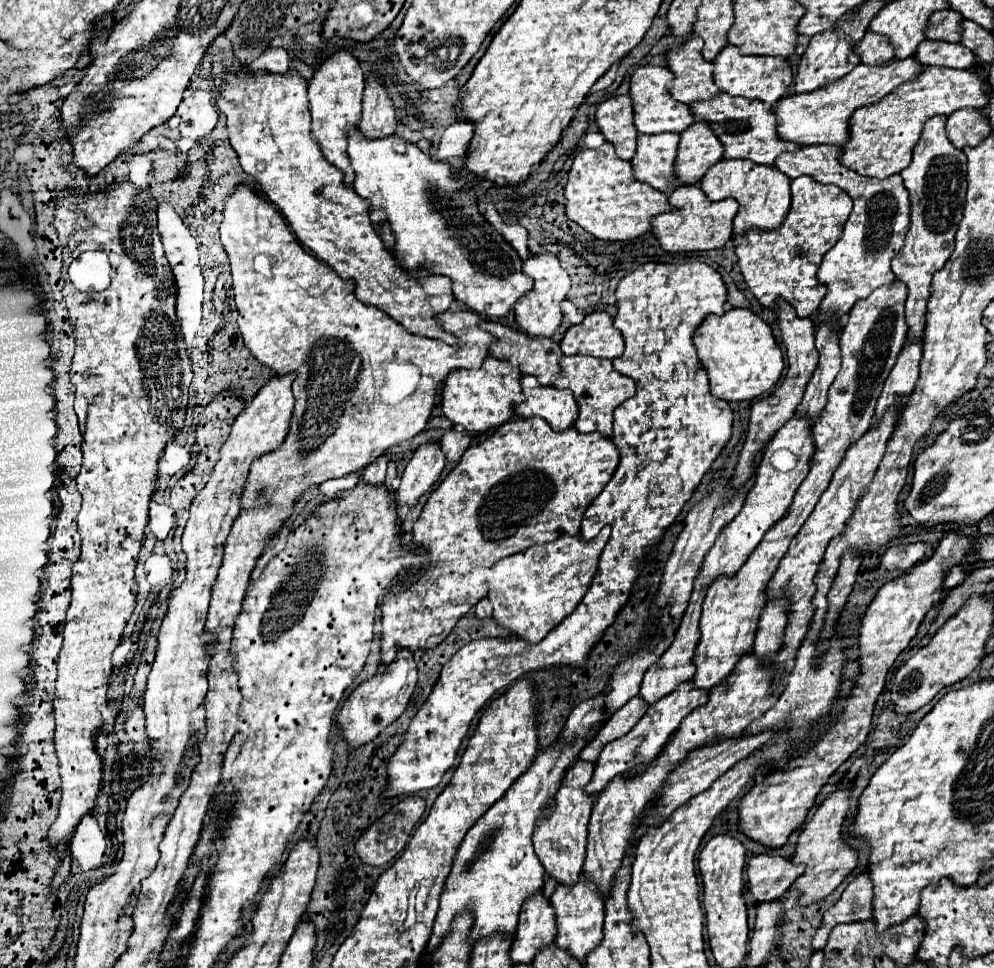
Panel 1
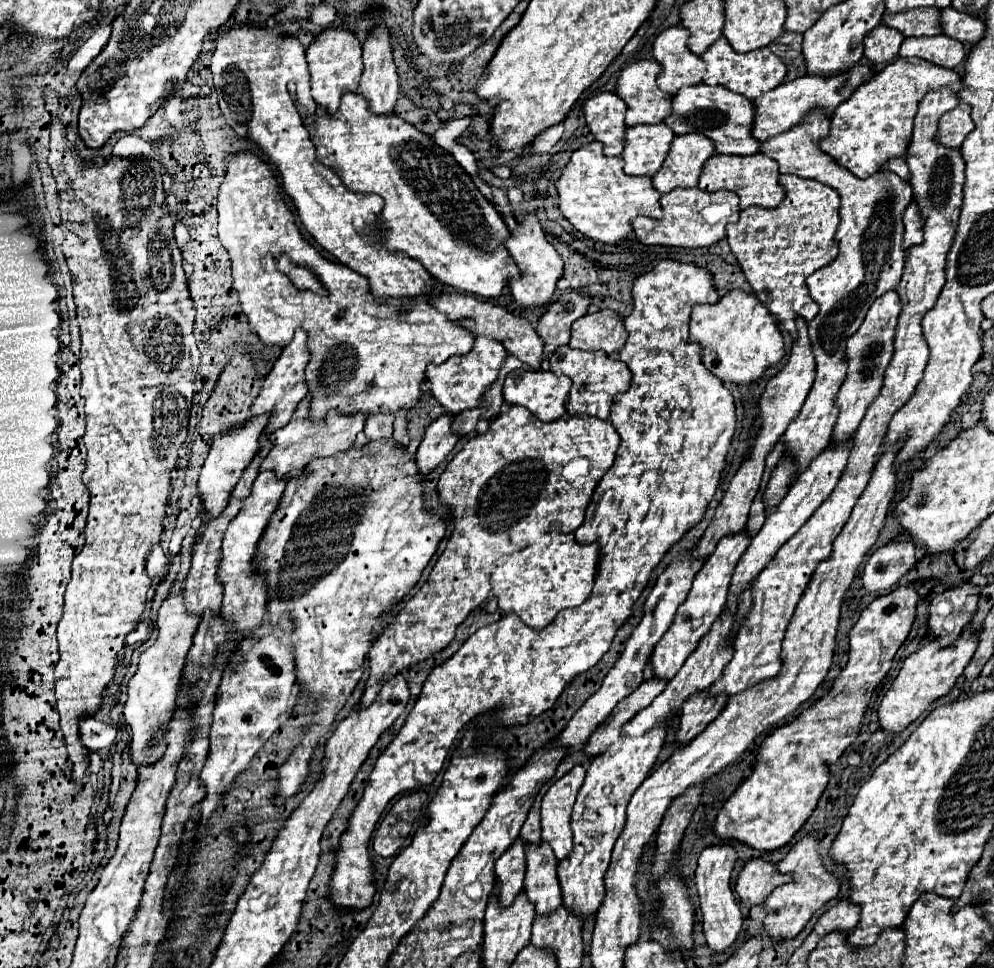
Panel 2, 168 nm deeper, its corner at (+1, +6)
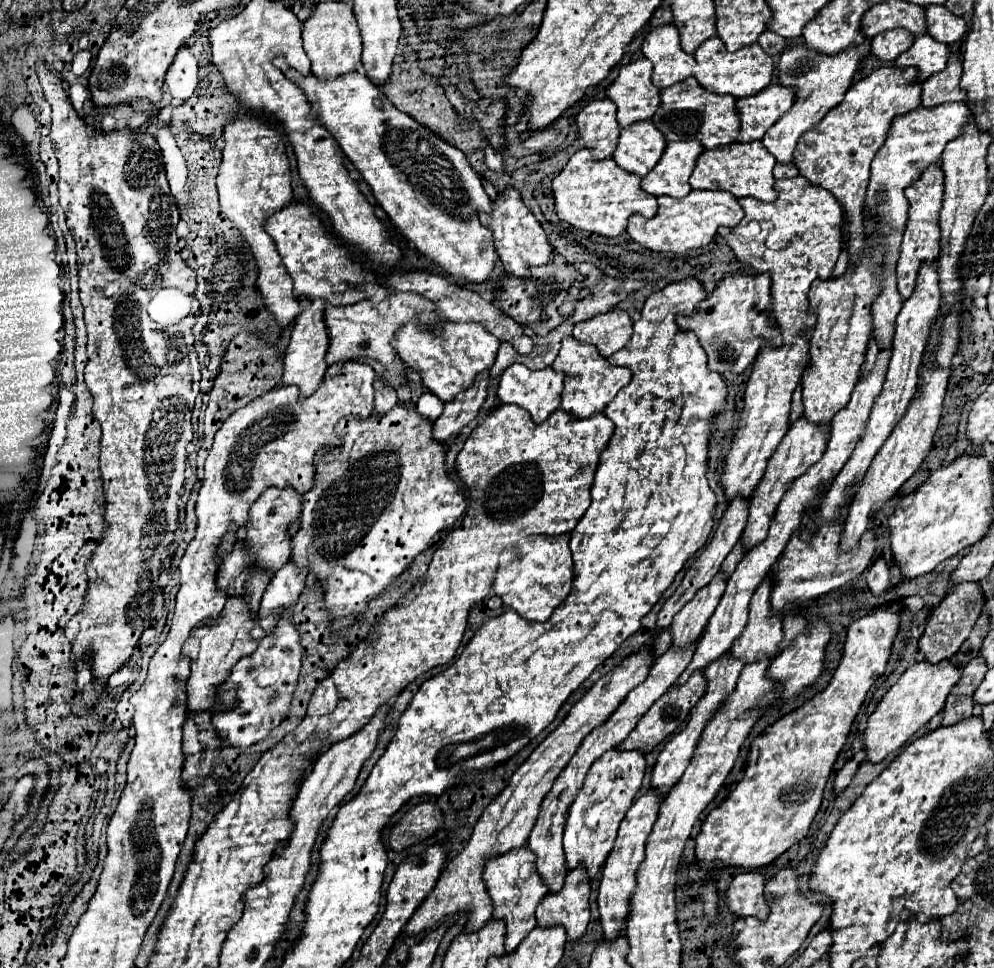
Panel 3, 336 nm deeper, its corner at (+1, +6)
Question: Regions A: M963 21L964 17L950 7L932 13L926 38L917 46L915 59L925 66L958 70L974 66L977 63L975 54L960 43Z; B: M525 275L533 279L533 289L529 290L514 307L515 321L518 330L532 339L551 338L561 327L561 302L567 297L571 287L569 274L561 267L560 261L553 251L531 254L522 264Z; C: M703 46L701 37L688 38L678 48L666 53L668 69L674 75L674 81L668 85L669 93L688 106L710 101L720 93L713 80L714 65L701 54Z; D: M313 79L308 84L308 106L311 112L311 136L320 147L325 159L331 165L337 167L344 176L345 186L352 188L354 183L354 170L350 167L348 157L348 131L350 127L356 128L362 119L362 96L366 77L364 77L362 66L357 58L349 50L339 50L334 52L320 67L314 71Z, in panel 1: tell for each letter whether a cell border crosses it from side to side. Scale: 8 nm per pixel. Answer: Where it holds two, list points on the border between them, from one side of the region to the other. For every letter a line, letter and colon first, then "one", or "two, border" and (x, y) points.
A: two, border (925, 38), (942, 40), (959, 42)
B: one
C: one
D: one

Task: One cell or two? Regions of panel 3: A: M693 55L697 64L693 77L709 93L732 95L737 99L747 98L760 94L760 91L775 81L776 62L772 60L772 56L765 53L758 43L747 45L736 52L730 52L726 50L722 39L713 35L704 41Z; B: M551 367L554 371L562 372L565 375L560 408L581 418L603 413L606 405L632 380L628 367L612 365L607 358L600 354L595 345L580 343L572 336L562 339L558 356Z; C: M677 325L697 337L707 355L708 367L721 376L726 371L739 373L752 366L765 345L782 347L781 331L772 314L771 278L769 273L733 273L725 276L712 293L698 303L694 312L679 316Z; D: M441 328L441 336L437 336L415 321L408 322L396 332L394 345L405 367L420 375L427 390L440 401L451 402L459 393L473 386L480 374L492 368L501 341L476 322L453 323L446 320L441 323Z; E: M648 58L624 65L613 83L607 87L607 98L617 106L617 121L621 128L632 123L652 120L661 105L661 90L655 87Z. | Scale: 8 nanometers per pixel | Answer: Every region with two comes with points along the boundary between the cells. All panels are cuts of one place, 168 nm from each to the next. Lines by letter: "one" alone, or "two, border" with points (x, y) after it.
A: one
B: one
C: one
D: one
E: one

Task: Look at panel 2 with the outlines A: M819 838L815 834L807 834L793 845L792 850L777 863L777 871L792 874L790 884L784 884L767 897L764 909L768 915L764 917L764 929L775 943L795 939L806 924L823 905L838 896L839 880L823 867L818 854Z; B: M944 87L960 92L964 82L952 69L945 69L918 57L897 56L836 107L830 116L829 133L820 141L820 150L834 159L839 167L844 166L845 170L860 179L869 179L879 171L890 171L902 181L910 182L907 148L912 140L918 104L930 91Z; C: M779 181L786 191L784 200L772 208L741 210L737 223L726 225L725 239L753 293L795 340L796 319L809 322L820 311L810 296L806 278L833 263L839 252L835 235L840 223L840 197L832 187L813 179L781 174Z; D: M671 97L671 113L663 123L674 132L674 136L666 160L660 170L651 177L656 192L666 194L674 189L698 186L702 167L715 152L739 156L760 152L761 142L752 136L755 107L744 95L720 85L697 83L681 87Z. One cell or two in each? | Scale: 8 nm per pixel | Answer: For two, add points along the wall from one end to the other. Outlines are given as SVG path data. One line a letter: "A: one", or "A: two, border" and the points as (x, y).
A: one
B: two, border (906, 152), (892, 156), (880, 170)
C: one
D: two, border (674, 136), (687, 132), (700, 132), (711, 140), (715, 151)

